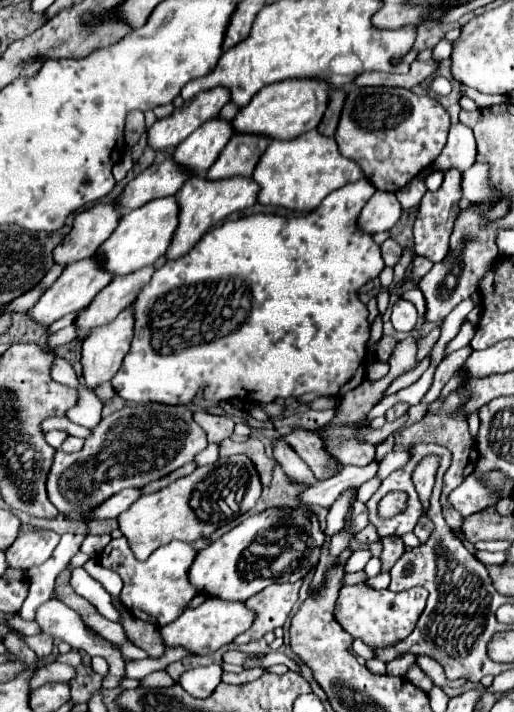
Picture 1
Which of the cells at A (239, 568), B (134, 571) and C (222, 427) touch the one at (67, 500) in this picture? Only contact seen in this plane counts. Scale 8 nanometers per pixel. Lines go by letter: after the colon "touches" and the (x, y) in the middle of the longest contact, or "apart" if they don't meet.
A: apart
B: apart
C: touches (200, 427)

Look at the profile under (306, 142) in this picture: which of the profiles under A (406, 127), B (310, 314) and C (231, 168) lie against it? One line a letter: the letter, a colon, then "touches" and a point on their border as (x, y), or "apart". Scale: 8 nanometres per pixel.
A: touches (348, 157)
B: touches (328, 194)
C: touches (260, 158)

